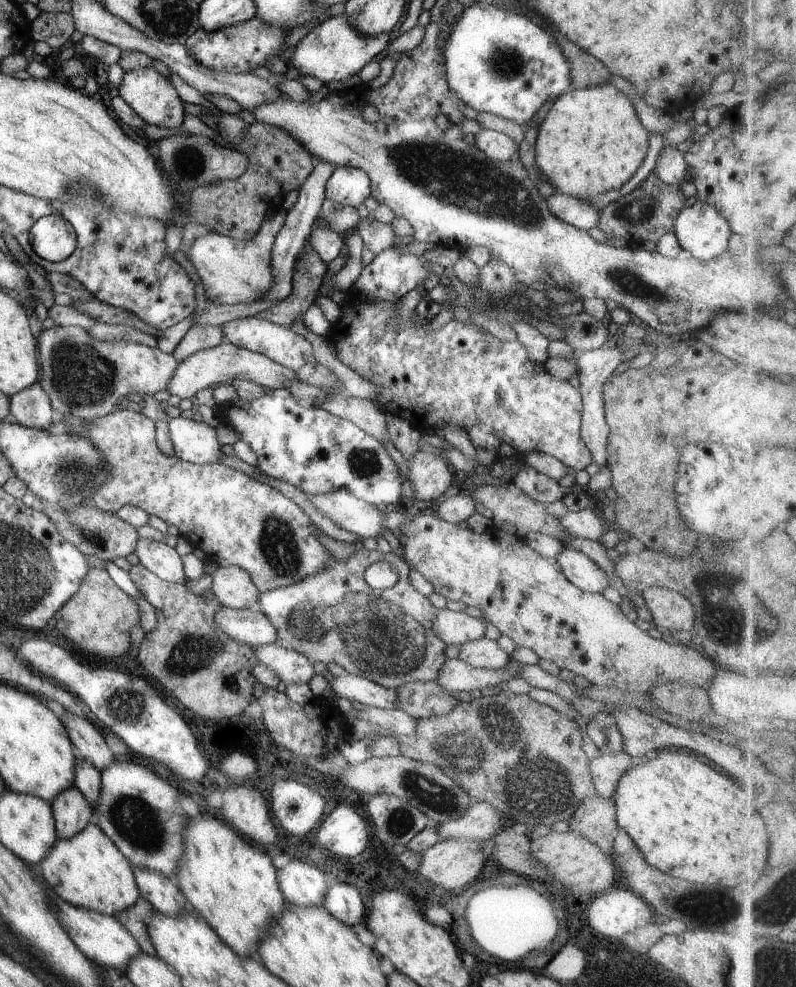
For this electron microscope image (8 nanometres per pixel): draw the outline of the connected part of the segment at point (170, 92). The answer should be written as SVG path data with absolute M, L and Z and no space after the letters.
M153 66L125 71L123 80L117 90L130 108L139 114L148 124L161 127L179 127L185 119L185 102L174 89L170 78L157 72Z

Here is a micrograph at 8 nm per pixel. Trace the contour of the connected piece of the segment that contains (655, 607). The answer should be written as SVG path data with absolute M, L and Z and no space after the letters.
M666 585L648 586L642 596L651 612L653 627L666 633L694 631L695 608L688 597Z

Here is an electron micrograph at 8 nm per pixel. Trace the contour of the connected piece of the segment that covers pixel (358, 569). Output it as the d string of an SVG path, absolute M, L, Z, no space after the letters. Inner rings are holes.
M365 548L356 550L347 560L331 556L323 571L259 596L257 609L276 627L277 642L305 654L311 661L338 664L344 667L346 673L367 678L387 689L397 690L412 681L436 681L448 660L444 653L447 644L435 633L433 627L438 609L427 596L411 585L409 574L412 568L404 556L393 550L382 553ZM378 561L388 561L398 571L399 581L391 589L373 589L364 580L364 571Z

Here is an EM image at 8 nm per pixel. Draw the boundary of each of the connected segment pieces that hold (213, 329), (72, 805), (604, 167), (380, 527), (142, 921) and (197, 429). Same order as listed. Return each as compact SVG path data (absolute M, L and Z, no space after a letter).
M192 326L180 340L172 355L178 362L182 362L195 352L217 347L224 341L225 338L219 326Z
M75 786L61 790L52 802L55 831L58 839L72 838L93 821L93 808Z
M611 82L562 93L539 124L534 143L535 164L548 175L552 186L566 196L586 200L626 184L648 152L650 133L638 118L634 103Z
M344 489L325 495L306 495L306 497L334 524L356 534L358 538L364 539L370 536L384 538L387 529L384 518L391 508L387 512L382 512L376 505L356 498Z
M141 896L132 906L126 907L126 910L118 911L115 914L118 922L121 922L122 926L125 926L134 940L138 942L142 952L149 955L157 954L147 929L147 922L150 918L154 918L155 912L153 904L150 904L148 899Z
M169 417L169 433L175 456L185 461L205 464L222 464L222 444L214 427L183 417Z

